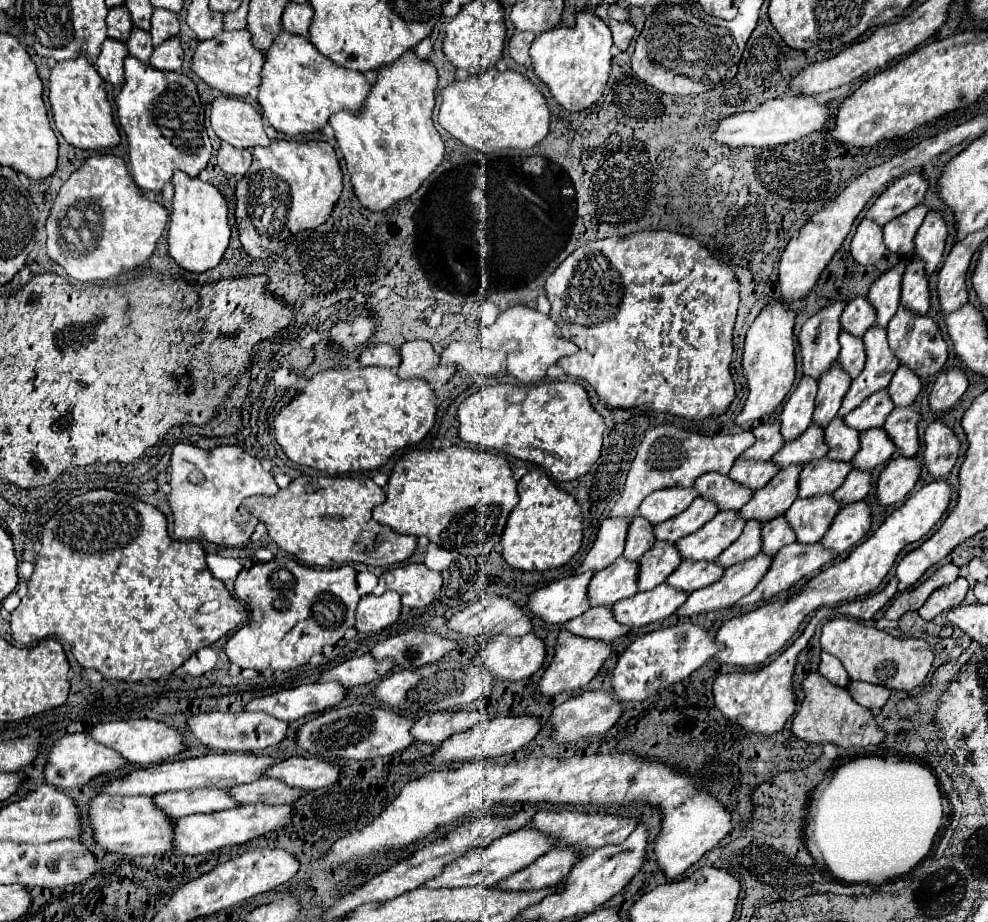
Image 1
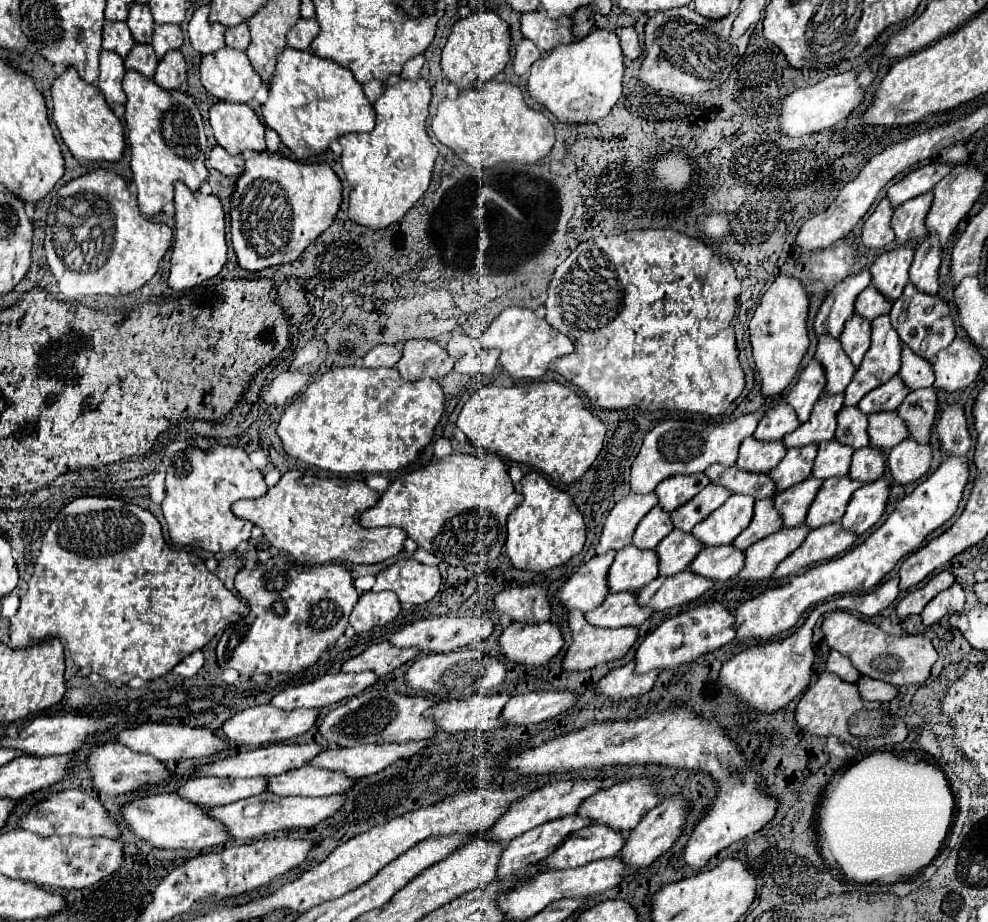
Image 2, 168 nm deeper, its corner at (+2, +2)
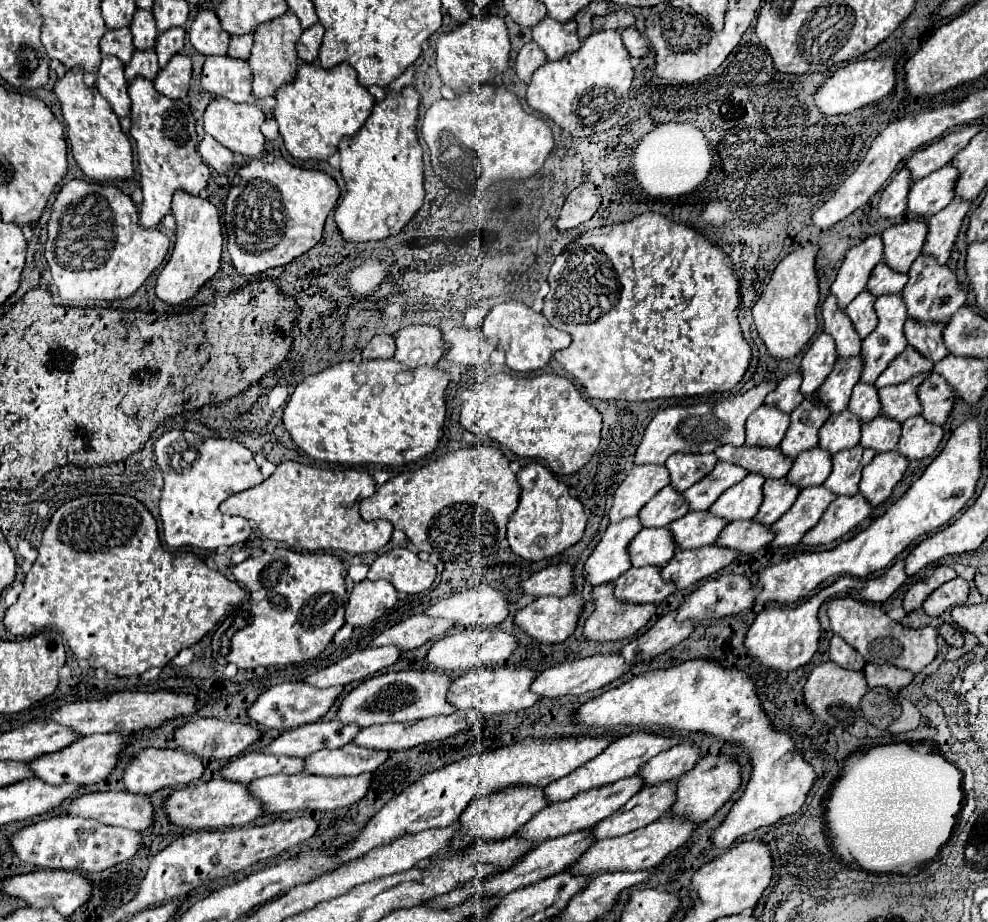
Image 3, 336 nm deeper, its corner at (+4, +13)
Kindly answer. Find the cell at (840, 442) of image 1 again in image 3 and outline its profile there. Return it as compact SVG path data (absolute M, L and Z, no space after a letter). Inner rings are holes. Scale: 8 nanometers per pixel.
M856 384L848 402L848 410L856 414L864 424L880 414L878 392L872 384Z

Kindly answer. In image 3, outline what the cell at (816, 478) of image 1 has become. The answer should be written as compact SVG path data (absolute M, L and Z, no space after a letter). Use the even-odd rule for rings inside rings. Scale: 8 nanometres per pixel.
M848 410L836 416L828 416L824 426L820 428L820 444L818 448L836 454L842 450L850 450L860 442L860 420L852 416Z

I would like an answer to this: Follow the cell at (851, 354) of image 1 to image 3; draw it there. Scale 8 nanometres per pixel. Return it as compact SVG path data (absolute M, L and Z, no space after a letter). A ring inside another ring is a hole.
M862 290L848 306L846 306L846 316L852 320L856 334L860 336L860 340L864 340L878 324L876 312L874 312L874 296L866 290Z

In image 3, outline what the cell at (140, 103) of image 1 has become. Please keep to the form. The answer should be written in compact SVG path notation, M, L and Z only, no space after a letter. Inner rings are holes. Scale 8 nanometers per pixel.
M136 76L130 82L128 94L132 100L130 136L136 140L140 188L144 194L140 206L140 224L144 228L154 228L168 214L172 194L176 190L200 194L200 190L210 178L210 170L198 156L198 136L194 128L192 110L186 102L166 98L164 94L156 92L152 80L142 76Z

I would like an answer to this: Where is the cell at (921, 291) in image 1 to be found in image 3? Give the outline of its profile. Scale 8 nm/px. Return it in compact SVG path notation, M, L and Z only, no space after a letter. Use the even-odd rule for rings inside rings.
M954 198L944 210L928 218L928 234L926 242L922 246L922 254L936 258L936 262L942 266L950 258L950 248L958 236L960 224L970 208L970 202L964 202L960 198Z

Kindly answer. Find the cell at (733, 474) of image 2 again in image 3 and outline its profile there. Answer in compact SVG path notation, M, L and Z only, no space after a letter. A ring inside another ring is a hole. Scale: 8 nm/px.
M720 446L714 450L720 462L738 464L750 474L758 474L762 478L780 480L788 474L792 460L784 460L780 456L780 448L748 448L748 446Z

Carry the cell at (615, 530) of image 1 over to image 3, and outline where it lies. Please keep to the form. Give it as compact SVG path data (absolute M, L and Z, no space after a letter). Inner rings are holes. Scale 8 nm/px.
M634 466L614 494L610 522L616 524L638 516L640 508L664 486L668 486L668 470L664 466Z

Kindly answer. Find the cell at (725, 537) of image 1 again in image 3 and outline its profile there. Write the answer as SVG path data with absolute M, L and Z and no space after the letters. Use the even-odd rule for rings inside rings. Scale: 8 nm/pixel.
M748 474L744 480L728 488L710 506L708 512L712 512L718 518L724 518L726 522L752 520L762 504L762 484L764 484L762 476Z

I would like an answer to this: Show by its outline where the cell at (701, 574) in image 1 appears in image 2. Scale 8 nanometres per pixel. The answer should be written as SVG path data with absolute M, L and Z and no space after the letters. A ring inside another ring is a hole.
M734 545L706 547L690 565L690 569L702 577L714 581L726 581L736 577L744 563L744 551L738 551Z

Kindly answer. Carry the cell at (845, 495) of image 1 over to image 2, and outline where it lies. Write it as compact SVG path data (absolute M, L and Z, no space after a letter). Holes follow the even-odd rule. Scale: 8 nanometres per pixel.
M862 447L854 451L852 457L852 467L850 467L850 477L852 479L860 479L862 483L880 479L884 475L886 469L886 453L882 449L874 449L874 447Z

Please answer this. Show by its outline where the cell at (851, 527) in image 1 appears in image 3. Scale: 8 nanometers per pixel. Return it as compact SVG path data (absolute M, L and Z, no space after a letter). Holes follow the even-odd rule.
M896 450L886 454L876 454L874 460L862 470L858 492L870 502L870 506L878 506L890 496L896 482L902 478L906 466L908 460L900 456Z

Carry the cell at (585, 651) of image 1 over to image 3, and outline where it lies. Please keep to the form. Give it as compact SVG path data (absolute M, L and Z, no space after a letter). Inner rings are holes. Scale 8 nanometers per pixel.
M612 584L592 590L594 612L584 622L584 638L588 642L618 642L632 638L656 612L652 604L616 604L612 600Z

